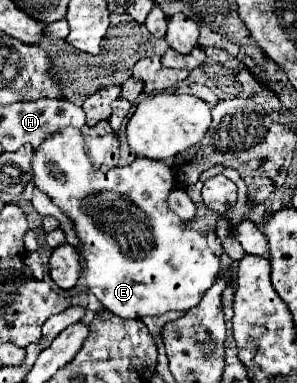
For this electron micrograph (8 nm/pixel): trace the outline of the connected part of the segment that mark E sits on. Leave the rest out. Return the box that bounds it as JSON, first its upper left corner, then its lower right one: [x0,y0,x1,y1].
[32,129,220,319]

